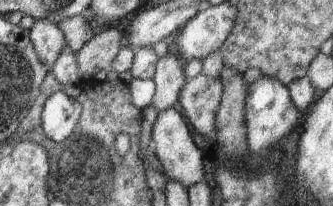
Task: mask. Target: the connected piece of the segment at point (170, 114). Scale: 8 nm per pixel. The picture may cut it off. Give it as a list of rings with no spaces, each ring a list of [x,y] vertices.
[[[174,107],[160,111],[153,126],[152,140],[156,143],[155,156],[161,162],[164,174],[189,188],[204,180],[204,164],[202,163],[202,153],[192,141],[190,130],[182,118]]]

